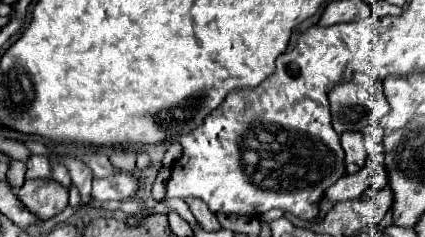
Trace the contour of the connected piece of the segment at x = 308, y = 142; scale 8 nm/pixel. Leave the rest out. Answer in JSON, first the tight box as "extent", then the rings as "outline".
{"extent":[167,16,379,220],"outline":[[[370,16],[357,22],[335,26],[315,24],[307,28],[295,50],[279,56],[277,68],[267,80],[255,88],[233,90],[223,104],[203,120],[201,128],[195,128],[191,134],[179,138],[183,156],[171,170],[167,196],[199,198],[215,214],[261,216],[273,208],[279,208],[303,220],[317,218],[325,190],[345,176],[343,148],[339,144],[339,134],[335,134],[331,126],[327,94],[335,84],[345,80],[347,72],[353,71],[357,54],[371,50],[371,42],[376,42],[377,38],[375,24],[379,18]]]}

